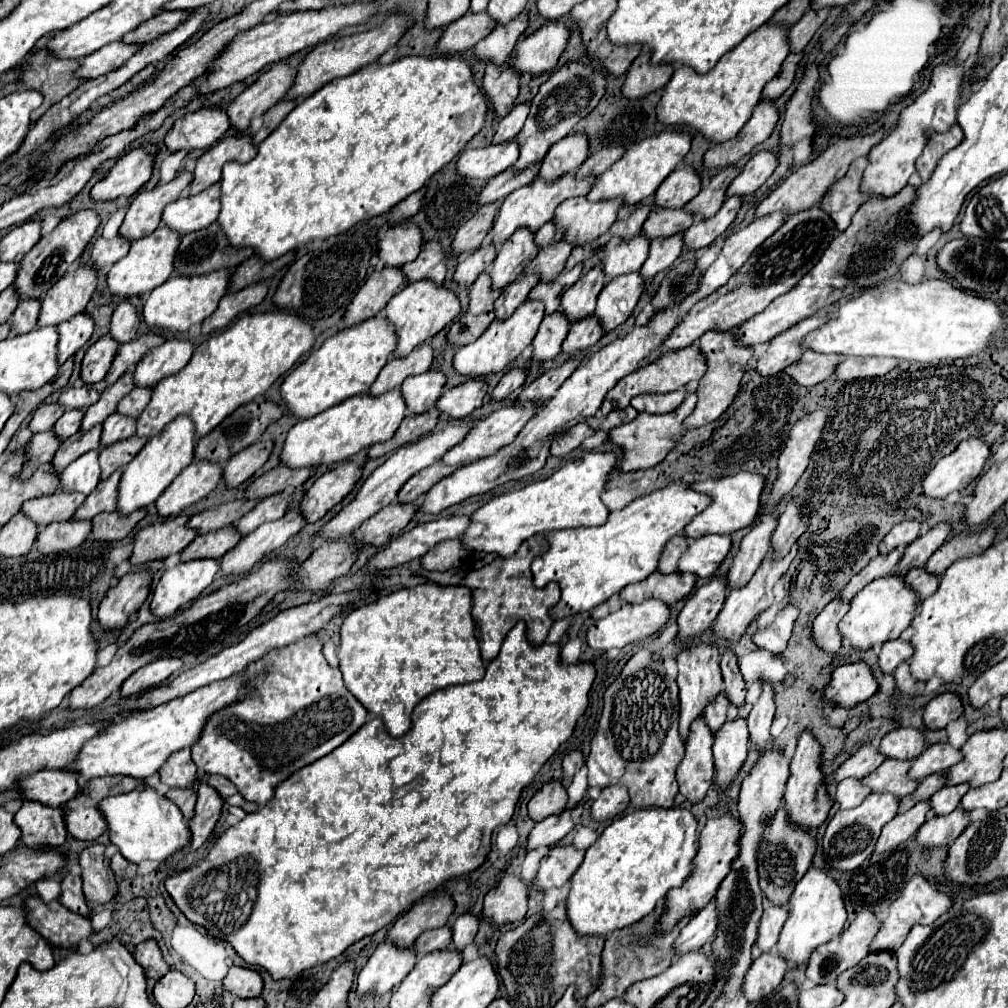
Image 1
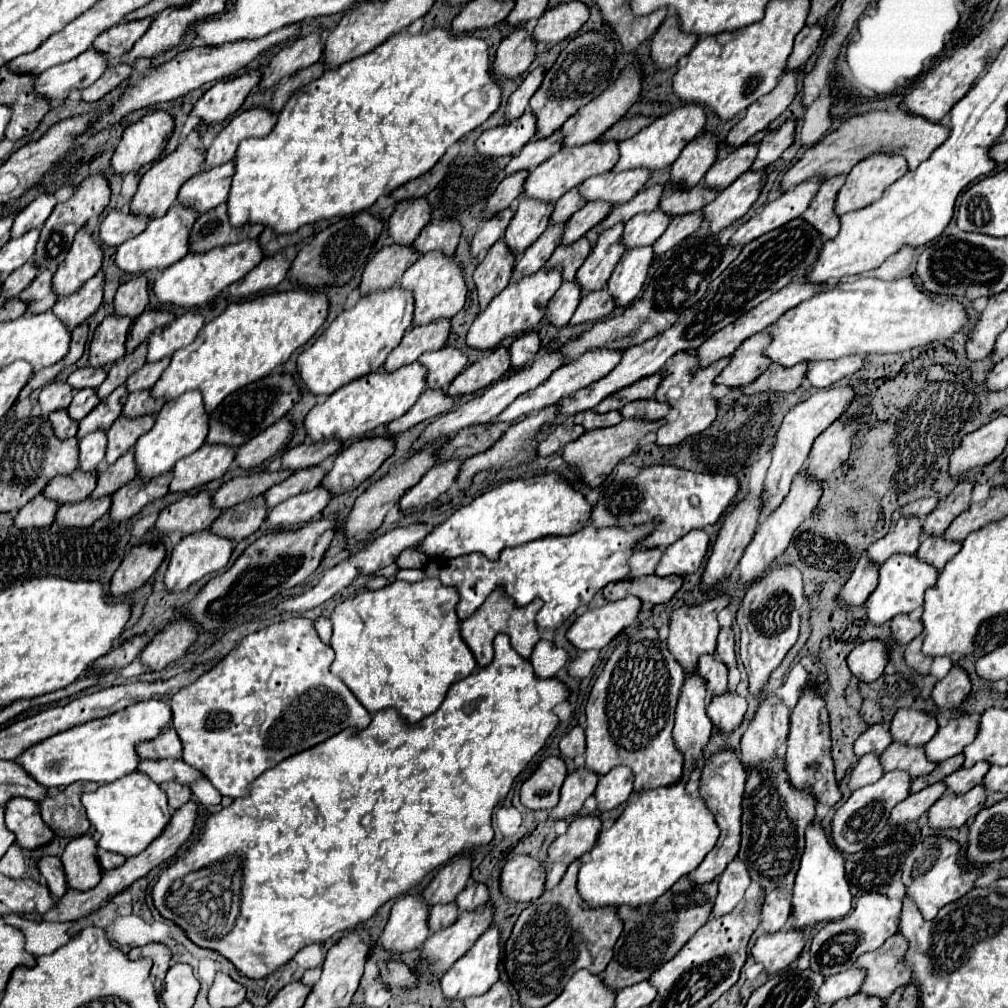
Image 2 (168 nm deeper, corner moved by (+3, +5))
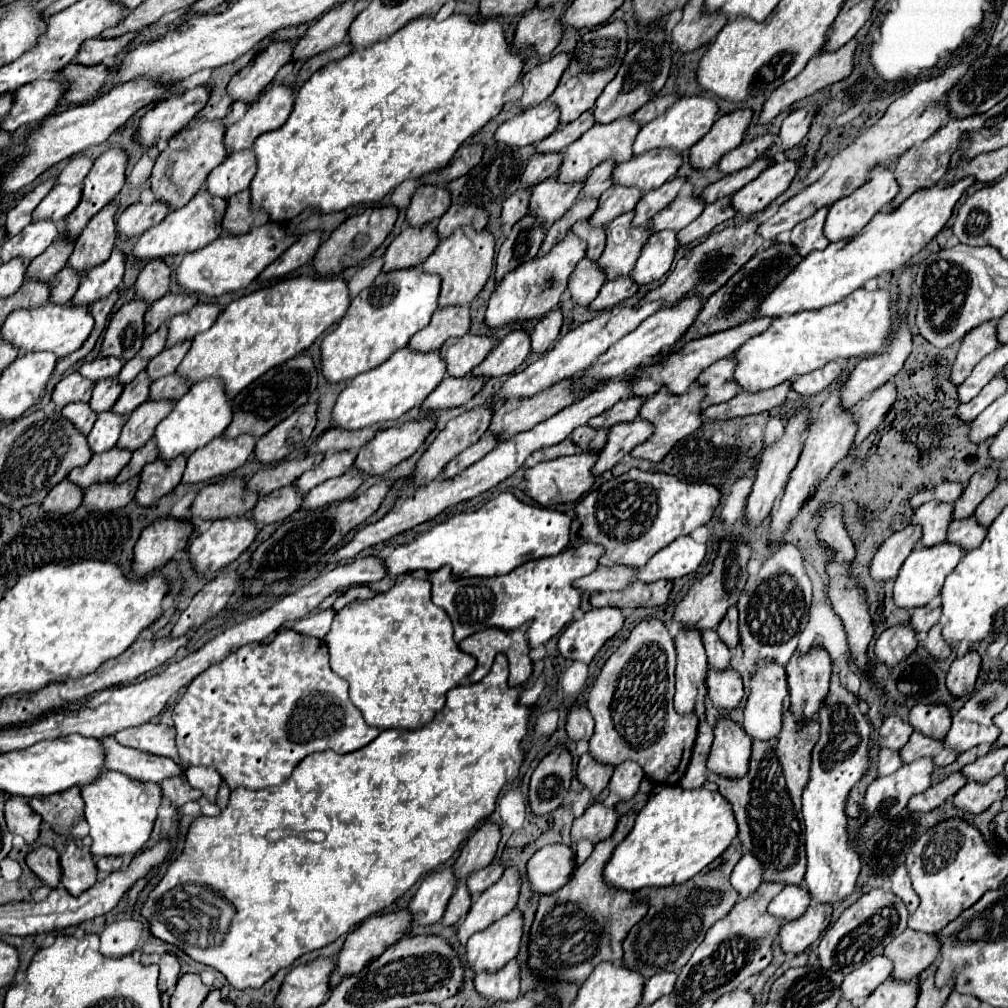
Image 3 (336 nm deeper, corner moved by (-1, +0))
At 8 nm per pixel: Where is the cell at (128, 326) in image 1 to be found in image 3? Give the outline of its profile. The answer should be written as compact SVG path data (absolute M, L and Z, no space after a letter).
M156 259L156 263L146 263L146 267L136 279L134 291L138 299L152 305L154 301L158 301L168 293L168 287L170 287L170 269L164 261Z

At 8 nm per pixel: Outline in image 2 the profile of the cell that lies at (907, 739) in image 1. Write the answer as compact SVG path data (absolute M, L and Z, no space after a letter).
M900 708L892 720L890 734L896 742L904 742L910 746L924 746L932 740L938 730L936 716L922 710Z

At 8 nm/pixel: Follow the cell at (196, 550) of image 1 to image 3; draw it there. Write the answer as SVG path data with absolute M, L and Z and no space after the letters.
M292 485L282 487L278 491L272 491L270 495L260 497L256 507L250 511L250 519L260 527L284 521L300 509L300 499L302 495L296 495L296 489Z

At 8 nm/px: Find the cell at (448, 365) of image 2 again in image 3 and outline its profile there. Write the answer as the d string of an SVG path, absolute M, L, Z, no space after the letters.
M464 335L458 339L448 339L440 347L440 355L446 361L446 373L450 377L464 377L476 365L480 365L488 351L492 349L492 337Z

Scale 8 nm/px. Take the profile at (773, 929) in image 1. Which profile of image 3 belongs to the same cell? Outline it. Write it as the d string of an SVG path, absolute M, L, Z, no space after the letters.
M802 885L796 887L784 887L768 905L768 913L774 917L784 919L784 923L798 919L800 915L804 915L806 907L810 905L808 899L808 891L804 891Z

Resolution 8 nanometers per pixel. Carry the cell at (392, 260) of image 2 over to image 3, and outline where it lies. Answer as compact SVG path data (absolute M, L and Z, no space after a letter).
M428 223L424 229L404 227L402 233L388 245L384 253L382 271L388 273L422 265L438 245L436 231L432 231L432 227L434 223Z

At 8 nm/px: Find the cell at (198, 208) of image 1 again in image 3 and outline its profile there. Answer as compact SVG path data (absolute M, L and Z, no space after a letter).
M252 149L240 151L236 155L228 155L206 179L204 189L212 197L230 199L232 195L248 189L252 175L256 173L256 157Z

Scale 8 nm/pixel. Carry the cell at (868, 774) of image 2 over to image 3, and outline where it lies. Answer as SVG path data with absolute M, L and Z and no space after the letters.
M880 749L880 753L878 753L878 777L886 777L900 767L902 767L902 763L900 763L900 757L896 751Z

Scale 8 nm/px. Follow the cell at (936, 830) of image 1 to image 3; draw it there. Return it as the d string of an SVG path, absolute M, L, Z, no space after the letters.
M996 775L994 779L990 779L984 785L978 783L966 783L952 799L952 805L964 813L972 813L978 815L982 811L986 811L994 801L1002 801L1004 799L1004 791L1006 791L1006 779L1004 775Z

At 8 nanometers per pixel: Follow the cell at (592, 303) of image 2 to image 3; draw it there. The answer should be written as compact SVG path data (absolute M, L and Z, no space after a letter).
M620 277L616 281L606 281L598 293L598 297L588 305L590 311L604 311L604 309L612 309L618 303L630 299L634 293L638 291L638 285L632 283L632 279Z

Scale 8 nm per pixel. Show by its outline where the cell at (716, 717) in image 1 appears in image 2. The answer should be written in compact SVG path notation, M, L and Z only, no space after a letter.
M708 654L700 658L698 662L698 672L700 676L706 678L706 686L710 694L724 694L728 688L728 668L716 654Z

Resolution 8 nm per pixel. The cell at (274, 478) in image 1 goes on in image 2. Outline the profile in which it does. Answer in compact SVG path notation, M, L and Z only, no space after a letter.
M304 442L292 450L286 450L280 456L282 470L300 470L308 466L318 466L328 456L334 456L340 450L340 442Z

